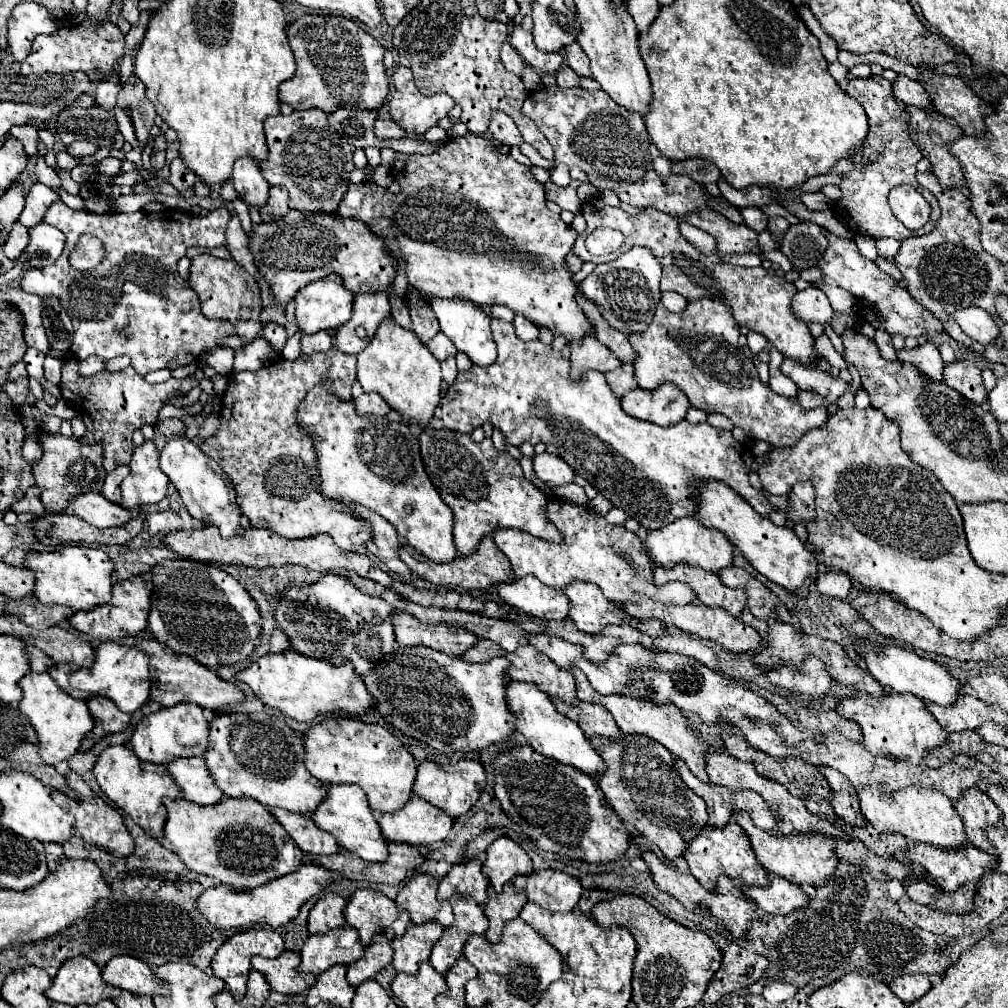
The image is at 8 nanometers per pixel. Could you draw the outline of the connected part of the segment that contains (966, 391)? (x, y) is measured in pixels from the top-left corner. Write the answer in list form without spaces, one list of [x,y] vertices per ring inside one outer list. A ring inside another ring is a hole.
[[[969,359],[953,361],[953,363],[945,365],[943,377],[945,377],[945,383],[949,387],[959,391],[967,399],[971,399],[979,405],[987,401],[987,391],[983,387],[981,369],[975,365],[975,361],[969,361]]]

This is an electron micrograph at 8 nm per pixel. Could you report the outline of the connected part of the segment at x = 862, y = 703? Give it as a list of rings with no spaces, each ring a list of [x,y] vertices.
[[[857,693],[857,697],[843,697],[839,699],[839,713],[851,721],[857,721],[863,733],[863,745],[873,753],[873,755],[887,755],[895,759],[903,759],[909,763],[921,763],[925,753],[945,741],[945,731],[935,721],[935,717],[925,709],[925,703],[919,697],[911,697],[911,693],[883,693],[881,697],[871,697],[869,693]]]

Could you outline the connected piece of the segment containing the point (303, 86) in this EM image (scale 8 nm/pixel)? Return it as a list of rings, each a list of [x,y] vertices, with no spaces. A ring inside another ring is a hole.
[[[303,15],[297,21],[293,21],[287,27],[287,37],[291,51],[297,61],[297,71],[291,79],[283,81],[279,85],[279,99],[287,105],[291,105],[295,111],[319,107],[327,113],[333,113],[335,109],[347,107],[347,109],[379,109],[389,93],[389,77],[383,65],[383,53],[385,49],[379,45],[375,37],[371,37],[367,31],[363,31],[355,21],[341,17],[341,15]]]

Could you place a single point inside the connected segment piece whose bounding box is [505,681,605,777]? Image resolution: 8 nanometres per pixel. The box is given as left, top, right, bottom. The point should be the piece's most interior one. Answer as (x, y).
(546, 730)

